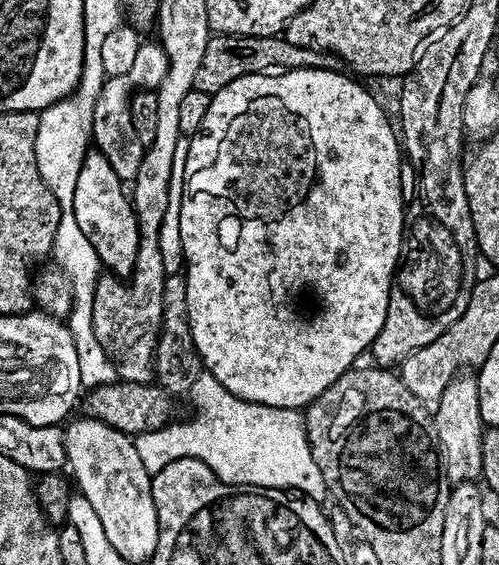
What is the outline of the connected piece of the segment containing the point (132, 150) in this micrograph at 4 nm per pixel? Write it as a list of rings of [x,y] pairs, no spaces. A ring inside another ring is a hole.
[[[159,42],[141,43],[138,58],[134,58],[134,66],[126,70],[126,74],[118,74],[105,79],[102,90],[94,102],[92,115],[92,139],[95,151],[104,155],[110,162],[114,174],[118,174],[121,182],[131,182],[136,179],[138,166],[142,166],[142,158],[146,145],[138,142],[138,134],[132,121],[132,97],[138,86],[155,85],[164,77],[164,48]],[[140,84],[140,85],[136,85]]]

